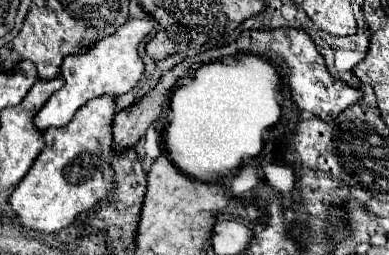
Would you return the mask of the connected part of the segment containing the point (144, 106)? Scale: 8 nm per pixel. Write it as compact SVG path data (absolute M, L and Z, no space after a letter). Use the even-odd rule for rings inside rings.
M186 59L180 65L176 65L174 69L162 73L158 85L148 95L144 95L132 107L116 113L116 117L112 121L114 149L128 151L128 147L134 147L146 135L146 129L158 119L162 105L172 95L174 83L180 79L180 75L186 75L186 71L190 67L192 67L192 61Z

